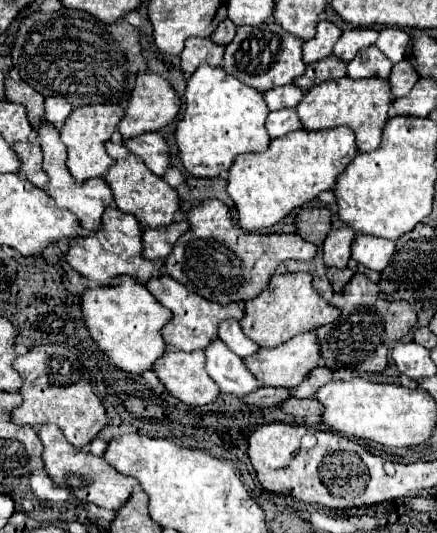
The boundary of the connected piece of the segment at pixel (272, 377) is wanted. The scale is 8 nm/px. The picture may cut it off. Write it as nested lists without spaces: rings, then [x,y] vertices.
[[[313,332],[297,334],[289,338],[289,342],[283,342],[281,346],[275,348],[261,348],[257,354],[251,354],[249,358],[243,358],[245,366],[249,366],[249,372],[263,384],[263,386],[283,386],[291,388],[297,386],[311,368],[321,366],[321,356],[319,356],[319,344]]]

